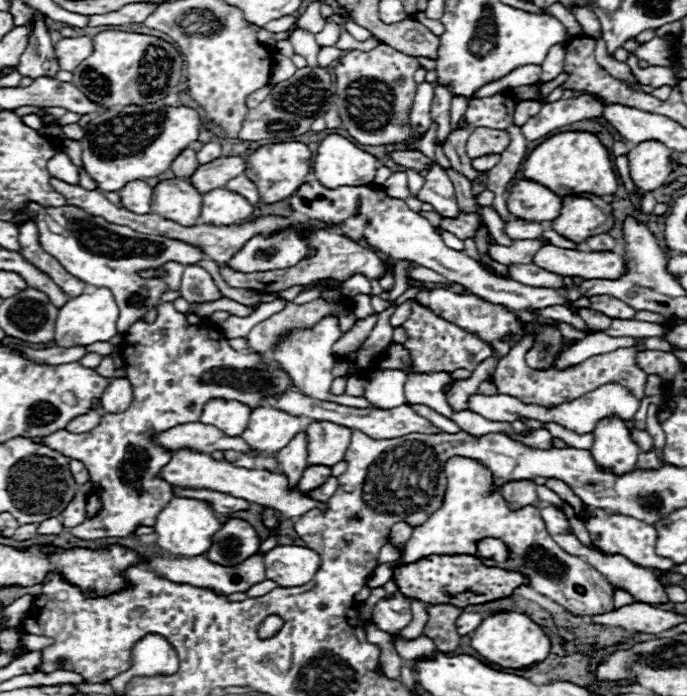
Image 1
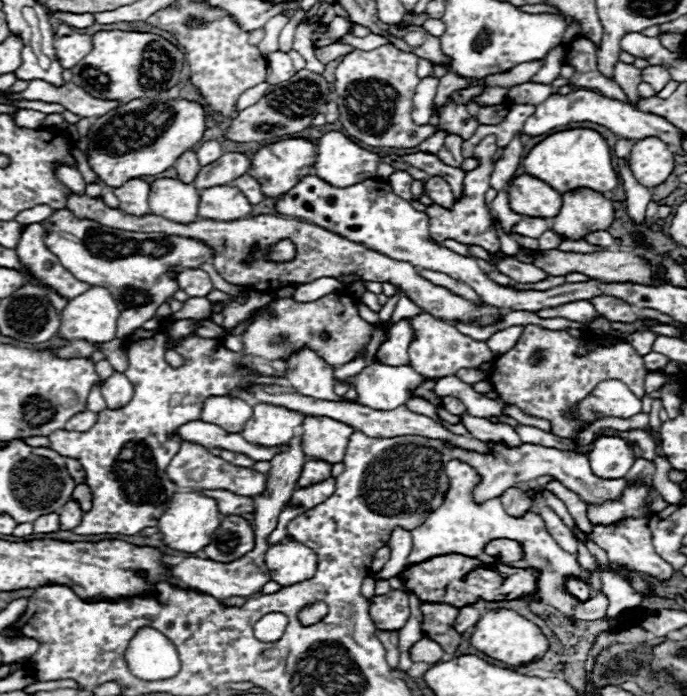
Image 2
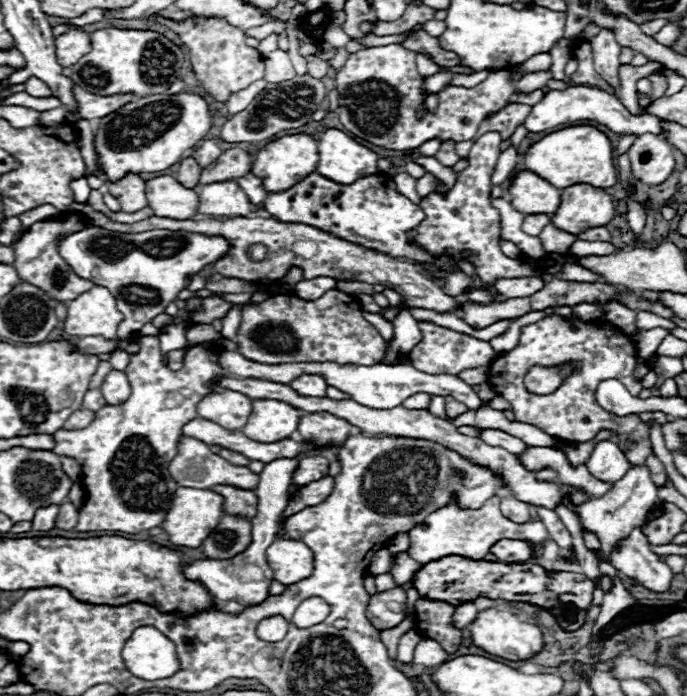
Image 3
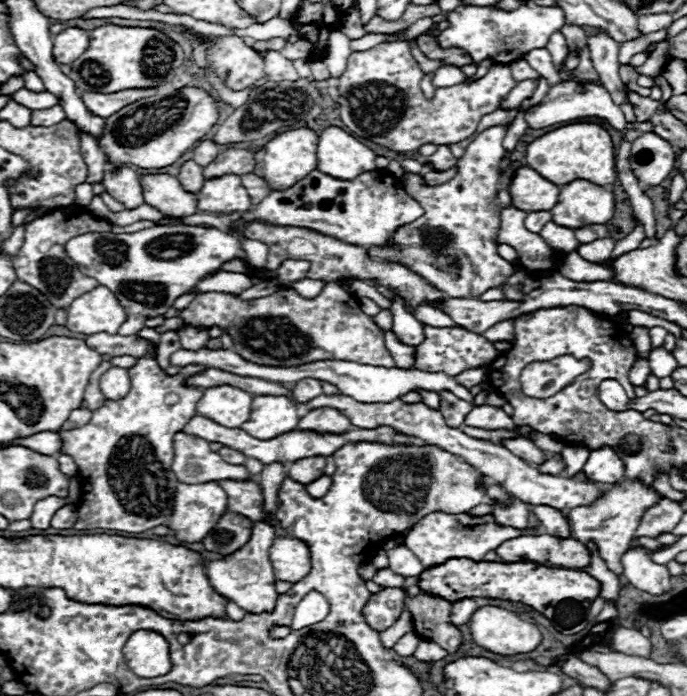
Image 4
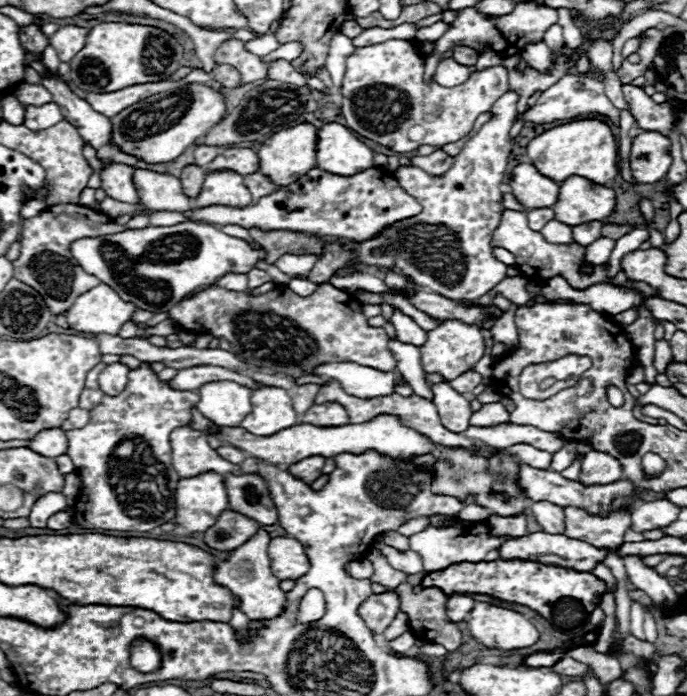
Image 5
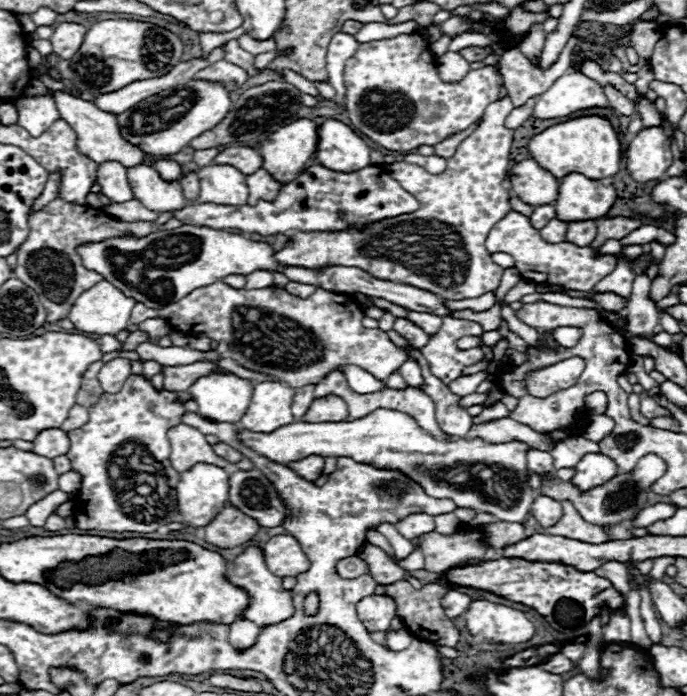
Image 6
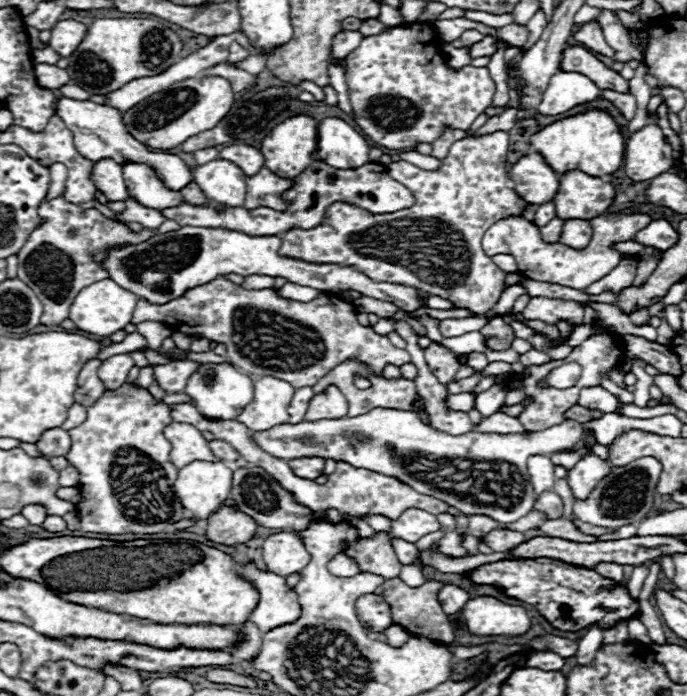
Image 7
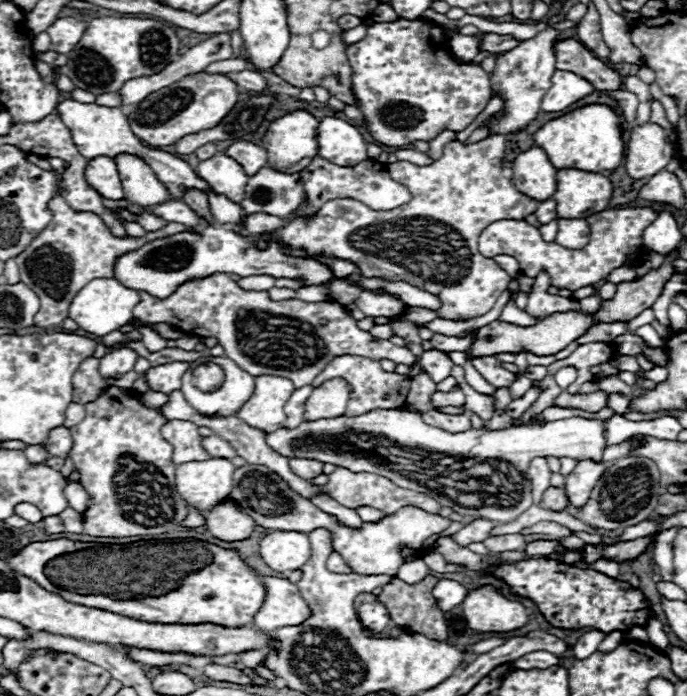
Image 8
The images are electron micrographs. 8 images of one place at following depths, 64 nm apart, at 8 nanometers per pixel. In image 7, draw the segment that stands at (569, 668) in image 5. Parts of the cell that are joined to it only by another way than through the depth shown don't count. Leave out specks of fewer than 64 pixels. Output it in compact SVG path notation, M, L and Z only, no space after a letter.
M532 652L524 666L532 666L540 670L562 670L564 658L554 652Z

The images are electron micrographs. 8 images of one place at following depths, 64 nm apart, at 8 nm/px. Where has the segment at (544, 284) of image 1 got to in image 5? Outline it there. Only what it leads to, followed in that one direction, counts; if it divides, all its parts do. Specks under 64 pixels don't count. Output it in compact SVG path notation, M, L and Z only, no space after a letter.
M514 92L496 100L496 106L490 110L492 118L462 146L450 170L442 176L432 176L418 166L396 168L392 175L401 188L422 204L422 212L386 226L380 236L366 242L342 240L342 246L348 244L352 248L352 260L358 264L376 264L386 270L400 270L406 278L412 278L416 286L436 290L436 294L444 294L444 298L466 300L466 304L492 306L498 293L518 306L529 301L549 302L541 295L531 297L525 288L524 276L506 277L506 266L492 256L490 248L492 232L504 212L500 184L512 150L510 128L516 116L516 100L518 96Z

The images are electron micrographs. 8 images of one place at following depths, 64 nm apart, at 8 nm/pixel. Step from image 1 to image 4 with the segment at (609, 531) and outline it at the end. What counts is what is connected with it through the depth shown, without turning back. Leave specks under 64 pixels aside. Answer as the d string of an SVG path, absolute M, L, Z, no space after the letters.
M642 546L626 550L622 556L622 566L626 580L638 590L644 590L654 596L670 592L668 568L662 564L654 564L650 560L650 552L646 552Z

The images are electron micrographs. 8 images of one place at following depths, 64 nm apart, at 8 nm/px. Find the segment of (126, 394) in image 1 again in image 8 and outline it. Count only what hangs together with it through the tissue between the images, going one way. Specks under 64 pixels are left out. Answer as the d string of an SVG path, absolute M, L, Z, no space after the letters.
M120 348L100 358L100 374L104 378L120 378L134 368L138 354L132 348Z

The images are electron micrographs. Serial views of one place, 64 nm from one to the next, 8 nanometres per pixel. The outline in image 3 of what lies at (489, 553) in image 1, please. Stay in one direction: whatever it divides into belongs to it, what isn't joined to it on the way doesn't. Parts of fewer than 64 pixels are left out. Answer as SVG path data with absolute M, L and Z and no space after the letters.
M500 540L496 542L490 552L500 560L500 562L528 562L532 558L532 544L530 542L516 542L516 540Z

